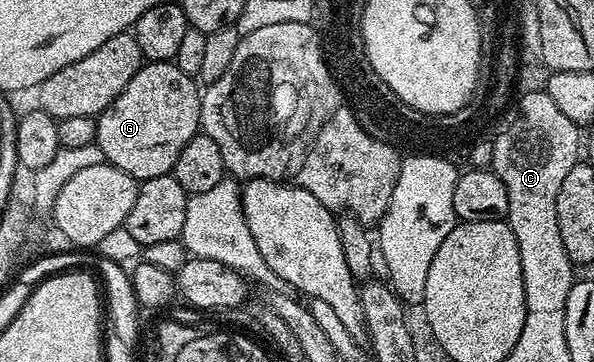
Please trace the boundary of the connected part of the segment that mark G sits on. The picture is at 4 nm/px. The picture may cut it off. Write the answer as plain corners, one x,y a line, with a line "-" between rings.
149,61
140,66
140,70
134,75
134,79
130,79
130,83
126,83
126,87
122,91
122,95
118,95
118,99
114,99
114,103
110,103
110,107
106,107
106,111
102,111
96,118
96,140
95,148
100,148
100,153
107,164
118,167
122,171
126,171
126,175
136,178
137,182
146,179
154,179
158,175
166,175
172,172
172,168
178,163
178,155
182,155
182,147
186,147
186,143
190,143
190,139
194,139
194,135
201,132
200,128
200,95
201,90
196,89
197,82
193,80
189,74
178,71
178,67
172,61

